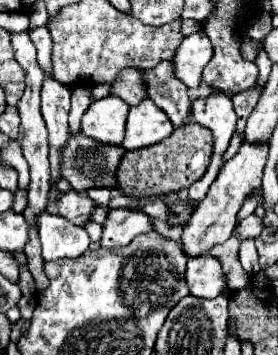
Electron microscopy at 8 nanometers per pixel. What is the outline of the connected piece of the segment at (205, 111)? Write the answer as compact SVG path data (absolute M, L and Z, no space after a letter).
M213 93L205 99L193 101L191 115L193 115L195 123L199 123L201 127L211 131L213 141L215 141L207 173L199 181L195 181L187 191L189 199L199 203L207 195L209 185L215 181L215 177L223 165L223 155L225 155L231 135L235 133L235 127L237 127L237 115L233 111L231 99L223 93Z

